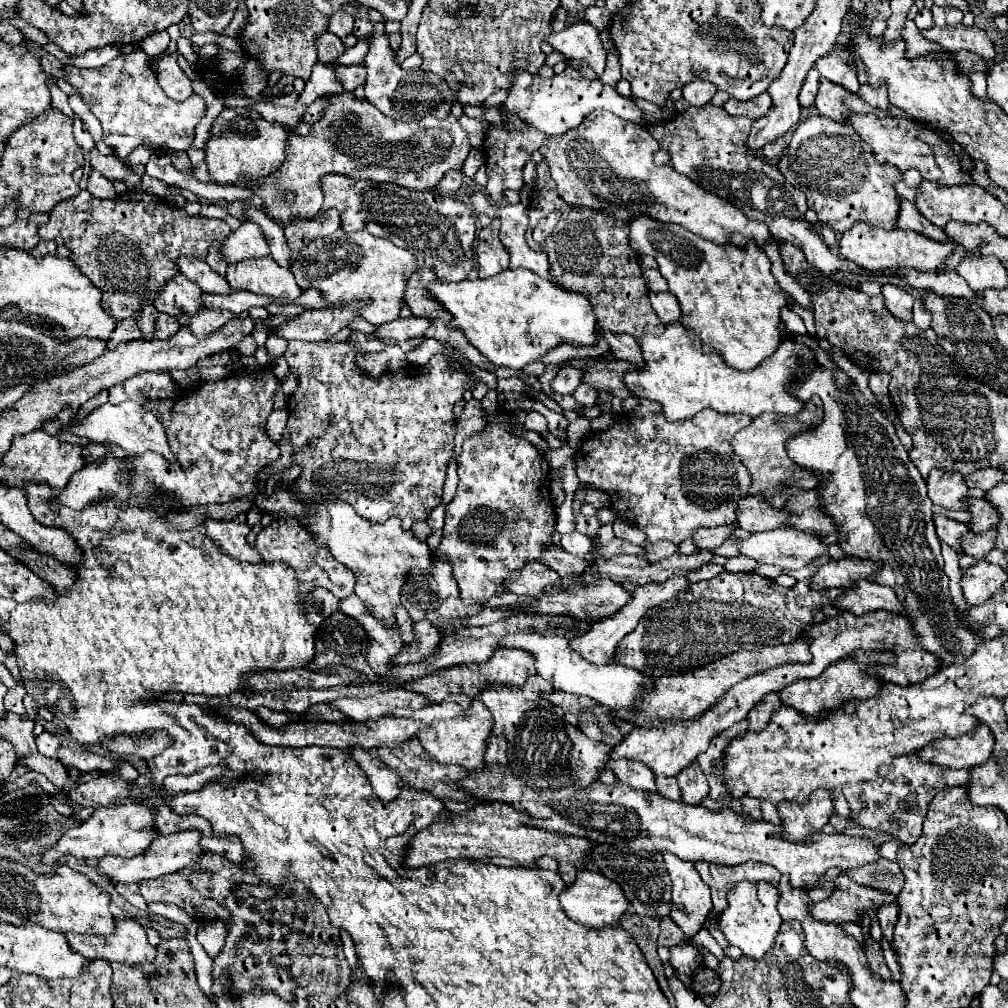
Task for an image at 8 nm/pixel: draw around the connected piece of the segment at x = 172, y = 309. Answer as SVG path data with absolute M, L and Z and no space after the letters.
M176 275L166 283L164 291L156 297L154 307L168 315L192 317L200 307L204 307L204 303L200 303L202 295L204 293L200 291L200 287L196 287L196 283L184 279L184 275Z

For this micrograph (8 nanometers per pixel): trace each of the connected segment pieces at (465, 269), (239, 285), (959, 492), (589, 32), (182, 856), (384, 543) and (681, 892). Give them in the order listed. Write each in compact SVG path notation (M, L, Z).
M324 175L320 179L320 187L324 193L324 205L322 215L328 209L338 209L342 217L342 229L352 231L368 231L374 237L390 239L394 245L408 249L418 257L418 271L408 281L406 289L406 305L412 309L416 317L428 317L432 319L432 327L426 331L426 337L434 337L438 341L448 341L454 345L468 361L476 363L484 371L494 371L470 343L466 343L464 333L452 331L448 323L452 321L452 315L432 299L428 285L432 281L462 281L472 271L472 243L474 243L474 215L468 215L468 207L462 207L462 201L452 197L442 197L432 191L420 193L420 191L408 191L404 187L398 187L394 183L374 183L374 181L356 181L346 175Z
M270 255L228 265L226 279L234 291L268 295L278 299L280 303L294 301L296 295L302 293L302 289L294 281L292 271L278 267L278 263Z
M934 469L930 471L926 485L928 497L934 505L942 505L946 509L968 509L968 485L964 481L964 475Z
M574 19L560 33L552 31L552 35L548 35L548 43L566 59L586 61L596 71L596 75L604 73L606 53L600 47L598 29L594 29L588 21Z
M190 829L190 831L182 831L182 833L176 833L176 835L168 835L168 837L162 837L158 835L152 845L136 855L136 857L130 857L130 859L120 859L120 857L108 857L108 859L100 859L98 865L96 865L96 871L106 875L110 881L114 883L142 883L146 879L156 879L160 875L168 875L168 873L176 873L180 871L182 867L190 865L192 861L196 861L200 857L200 853L204 851L200 845L198 845L198 839L200 839L200 833L196 829Z
M324 501L312 505L308 517L302 519L320 545L330 547L334 559L344 563L356 575L356 589L354 593L364 603L366 611L372 613L378 621L388 627L396 625L394 609L400 605L402 599L402 585L408 579L410 569L428 569L434 563L432 549L426 541L418 541L412 531L404 531L400 527L398 517L390 517L386 523L370 523L368 519L360 517L348 503L344 501Z
M664 851L662 857L672 879L674 905L670 917L686 935L692 937L702 929L706 915L712 909L710 887L700 879L698 871L694 869L694 863L682 861L668 851Z

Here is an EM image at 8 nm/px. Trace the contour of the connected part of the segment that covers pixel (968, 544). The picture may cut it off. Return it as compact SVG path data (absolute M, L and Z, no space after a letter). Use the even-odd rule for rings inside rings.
M992 529L992 531L988 531L988 533L966 533L964 535L964 543L962 543L962 547L964 547L964 553L968 553L968 555L972 555L972 557L982 557L982 555L986 555L988 551L992 551L994 549L994 539L996 539L996 531Z

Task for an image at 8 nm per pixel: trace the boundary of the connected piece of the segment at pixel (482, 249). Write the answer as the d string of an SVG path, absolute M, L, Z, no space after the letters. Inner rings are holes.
M492 219L488 227L484 227L478 233L478 245L476 245L476 255L478 255L478 271L482 279L488 279L492 275L498 275L500 271L508 269L508 251L504 251L504 245L500 243L498 237L500 229L500 219Z

